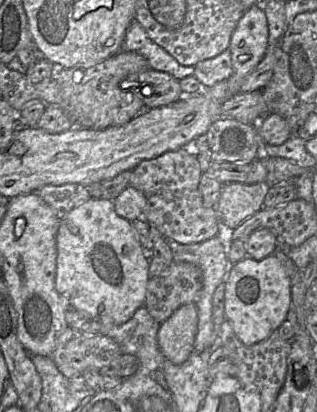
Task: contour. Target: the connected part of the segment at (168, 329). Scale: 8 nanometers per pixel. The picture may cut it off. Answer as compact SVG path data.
M194 304L179 307L161 324L157 340L162 354L172 363L184 363L195 351L198 313Z

